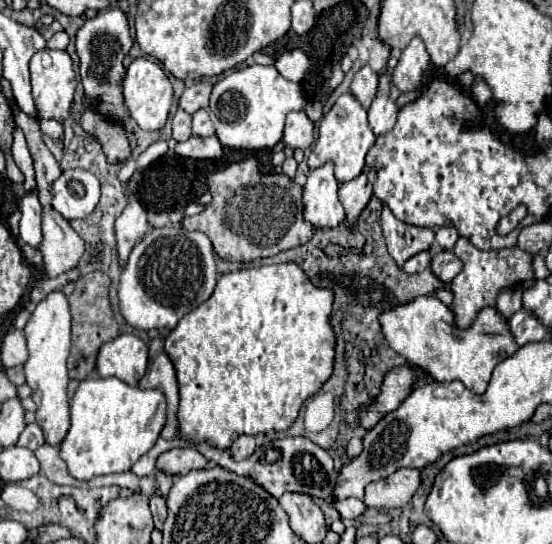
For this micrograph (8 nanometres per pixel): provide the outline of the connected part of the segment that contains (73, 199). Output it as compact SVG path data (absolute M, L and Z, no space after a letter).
M65 170L53 184L53 208L67 220L85 218L99 202L99 180L87 170Z

